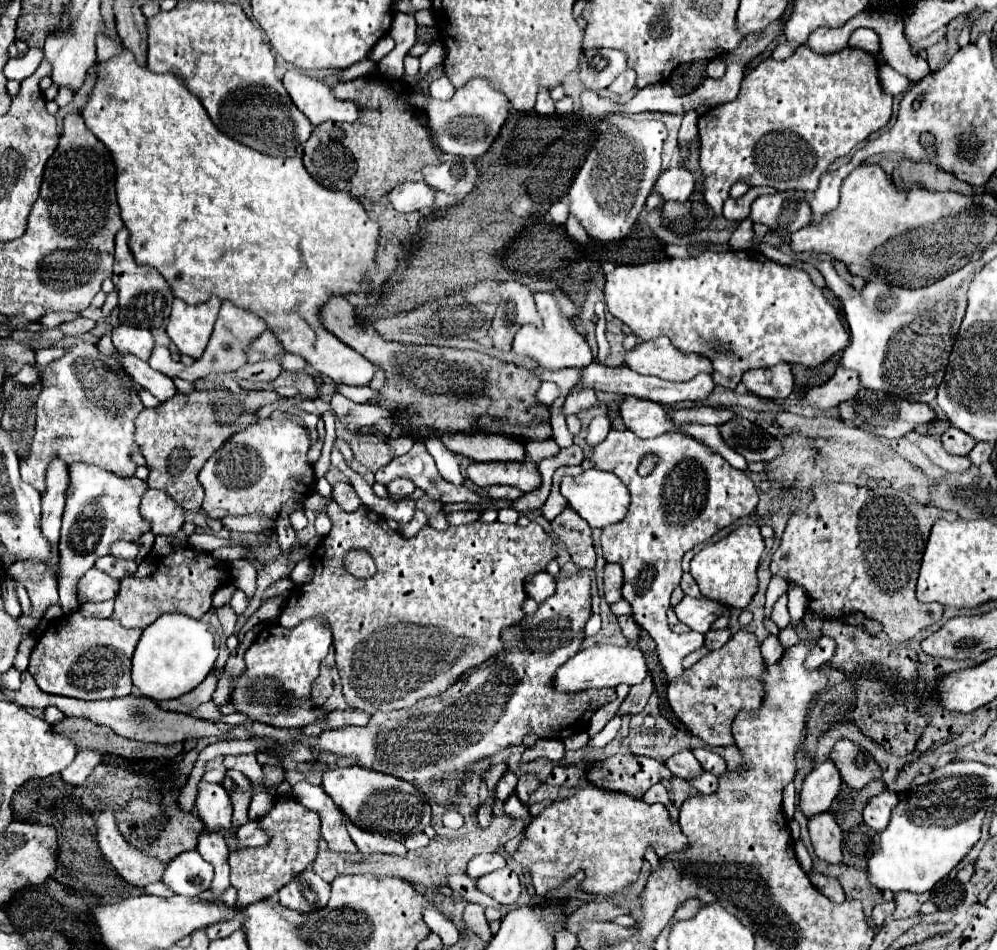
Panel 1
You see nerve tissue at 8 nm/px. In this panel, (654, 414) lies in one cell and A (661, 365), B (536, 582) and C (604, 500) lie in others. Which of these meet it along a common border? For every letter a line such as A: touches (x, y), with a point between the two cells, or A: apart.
A: apart
B: apart
C: apart

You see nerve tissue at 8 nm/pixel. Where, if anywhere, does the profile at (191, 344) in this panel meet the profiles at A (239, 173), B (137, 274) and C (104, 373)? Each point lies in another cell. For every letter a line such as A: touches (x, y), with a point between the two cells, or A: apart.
A: touches (198, 303)
B: touches (170, 311)
C: apart

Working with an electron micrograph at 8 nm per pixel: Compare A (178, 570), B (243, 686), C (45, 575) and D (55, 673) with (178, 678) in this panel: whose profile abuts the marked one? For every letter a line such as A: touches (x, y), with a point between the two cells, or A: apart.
A: touches (171, 612)
B: apart
C: apart
D: touches (131, 661)

